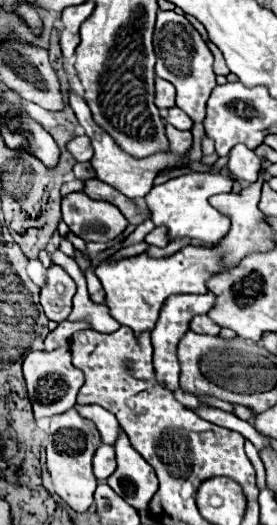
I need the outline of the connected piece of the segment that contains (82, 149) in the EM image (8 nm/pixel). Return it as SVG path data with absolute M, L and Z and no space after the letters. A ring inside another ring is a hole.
M78 135L68 143L68 151L74 155L76 161L90 161L92 159L92 145L86 135Z

